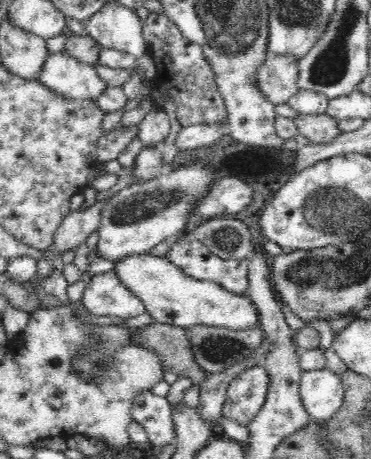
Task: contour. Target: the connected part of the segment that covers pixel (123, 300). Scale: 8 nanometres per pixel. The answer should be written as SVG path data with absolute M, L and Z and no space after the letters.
M112 270L87 279L81 302L89 314L132 318L147 312L145 305L136 297Z

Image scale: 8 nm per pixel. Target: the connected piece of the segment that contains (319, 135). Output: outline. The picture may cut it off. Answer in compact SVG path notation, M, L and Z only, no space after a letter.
M328 113L324 114L300 114L294 118L299 133L310 140L310 144L322 144L330 142L336 136L340 136L339 121Z

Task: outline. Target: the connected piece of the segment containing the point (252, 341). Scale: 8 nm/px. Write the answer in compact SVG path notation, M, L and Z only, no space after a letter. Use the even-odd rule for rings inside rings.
M194 325L186 329L196 363L204 373L216 373L228 370L232 364L244 362L246 358L252 358L256 348L262 342L264 331L262 327L246 328L246 330L229 330L227 328Z

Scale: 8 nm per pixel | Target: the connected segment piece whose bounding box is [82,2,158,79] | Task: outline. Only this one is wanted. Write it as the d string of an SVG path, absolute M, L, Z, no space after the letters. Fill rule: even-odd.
M114 2L106 3L97 14L82 22L82 24L87 34L96 40L96 42L99 42L103 48L121 50L134 55L134 59L136 59L135 66L143 71L141 77L154 79L158 69L156 68L154 59L147 51L148 47L144 40L143 26L140 24L140 21L138 14L134 10Z

